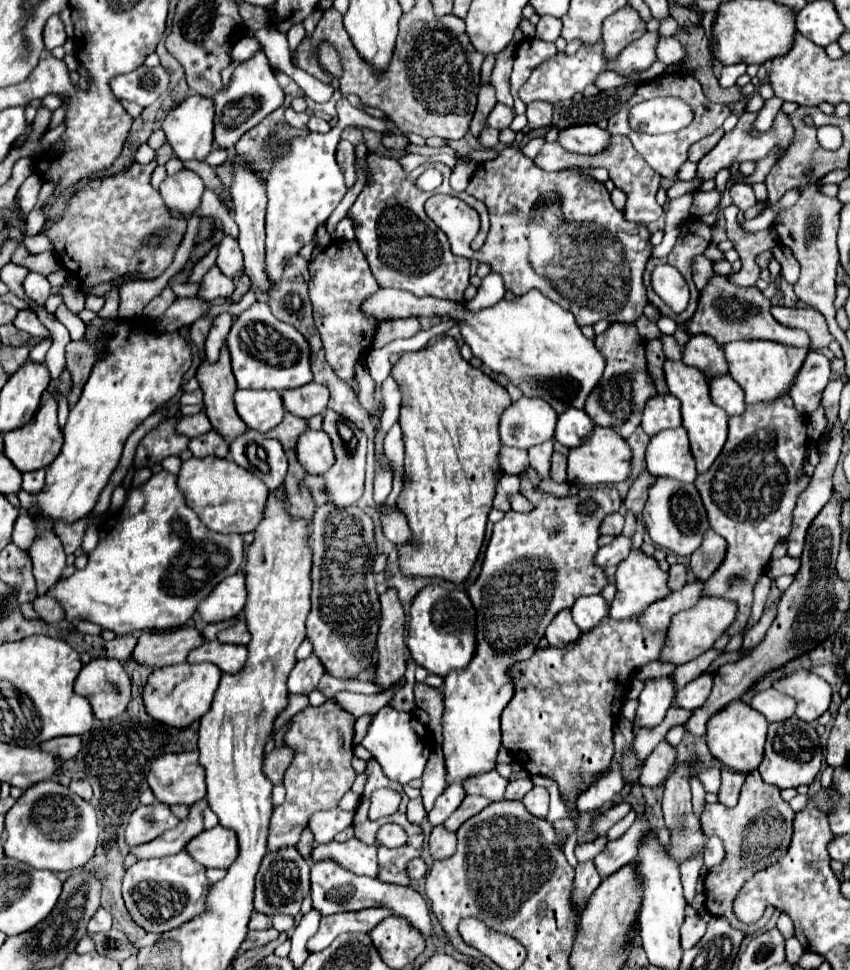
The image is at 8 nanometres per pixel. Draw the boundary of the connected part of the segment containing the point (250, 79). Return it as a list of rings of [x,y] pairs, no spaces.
[[[259,49],[251,59],[239,63],[233,71],[231,83],[227,89],[221,89],[215,97],[215,143],[219,147],[233,147],[241,133],[253,129],[253,125],[261,123],[269,113],[283,105],[283,91],[275,79],[275,73],[265,57],[263,49]]]

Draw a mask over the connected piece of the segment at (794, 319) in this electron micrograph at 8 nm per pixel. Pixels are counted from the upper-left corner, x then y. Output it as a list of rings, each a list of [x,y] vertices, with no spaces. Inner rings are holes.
[[[771,307],[771,315],[787,327],[797,327],[797,329],[805,329],[809,333],[809,337],[813,339],[813,349],[819,347],[827,347],[833,341],[833,335],[827,329],[827,321],[825,317],[813,309],[813,307],[805,307],[805,309],[795,309],[795,307]]]

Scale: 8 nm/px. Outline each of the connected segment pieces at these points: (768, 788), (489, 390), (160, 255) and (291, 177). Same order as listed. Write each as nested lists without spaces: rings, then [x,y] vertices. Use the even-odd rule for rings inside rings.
[[[751,771],[747,775],[743,789],[741,789],[739,803],[733,809],[721,803],[713,803],[713,805],[705,803],[701,811],[703,829],[709,835],[721,837],[725,843],[725,851],[727,851],[725,861],[717,869],[709,869],[709,873],[705,875],[705,907],[709,913],[727,917],[733,927],[745,931],[747,935],[753,935],[765,927],[765,923],[773,915],[775,910],[773,907],[767,907],[762,918],[753,925],[745,925],[733,913],[733,899],[737,897],[739,889],[749,879],[749,875],[753,875],[759,869],[769,867],[773,861],[785,855],[785,849],[789,849],[789,841],[793,835],[793,829],[791,829],[793,817],[795,813],[791,811],[789,803],[781,799],[779,789],[775,785],[765,783],[759,771]]]
[[[441,337],[433,345],[419,351],[401,353],[391,369],[391,377],[401,391],[399,425],[405,439],[405,479],[397,507],[405,513],[409,527],[415,535],[415,545],[399,549],[399,567],[409,577],[443,577],[453,583],[463,583],[473,569],[483,545],[487,515],[495,497],[495,485],[501,475],[497,469],[497,449],[501,447],[497,421],[501,409],[511,405],[511,397],[503,385],[487,377],[473,365],[447,365],[439,361],[465,361],[453,337]]]
[[[133,163],[129,169],[117,175],[91,179],[91,183],[75,189],[69,195],[61,217],[43,231],[53,241],[53,251],[77,265],[73,271],[81,283],[81,291],[89,293],[103,283],[111,285],[111,291],[103,295],[105,307],[99,311],[101,319],[119,319],[117,309],[121,285],[127,281],[157,279],[171,265],[185,235],[187,221],[171,217],[169,209],[161,201],[159,191],[149,183],[155,165],[157,163]],[[155,231],[165,231],[165,235],[161,235],[161,243],[147,245],[149,235]]]
[[[343,97],[339,99],[339,123],[327,133],[309,133],[305,137],[295,137],[289,153],[275,159],[271,173],[267,177],[267,241],[265,241],[265,273],[275,285],[281,277],[281,269],[285,259],[293,257],[307,245],[315,229],[329,219],[333,209],[339,205],[343,195],[347,193],[343,173],[335,161],[335,149],[341,139],[341,131],[349,125],[368,128],[381,133],[386,133],[397,128],[396,124],[388,119],[378,119],[363,113],[349,105]]]

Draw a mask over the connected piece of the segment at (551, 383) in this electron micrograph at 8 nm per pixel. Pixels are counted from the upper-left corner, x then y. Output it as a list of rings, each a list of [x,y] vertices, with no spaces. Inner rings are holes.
[[[379,289],[361,303],[361,311],[377,321],[411,315],[449,315],[451,319],[459,319],[461,335],[477,359],[481,359],[489,369],[505,373],[523,391],[523,395],[545,399],[557,413],[563,413],[567,407],[583,409],[585,399],[599,383],[605,369],[605,357],[595,343],[581,333],[573,313],[567,313],[561,305],[535,289],[525,297],[515,297],[513,301],[503,299],[495,307],[481,309],[479,313],[471,313],[465,305],[455,301],[415,297],[401,289]]]

